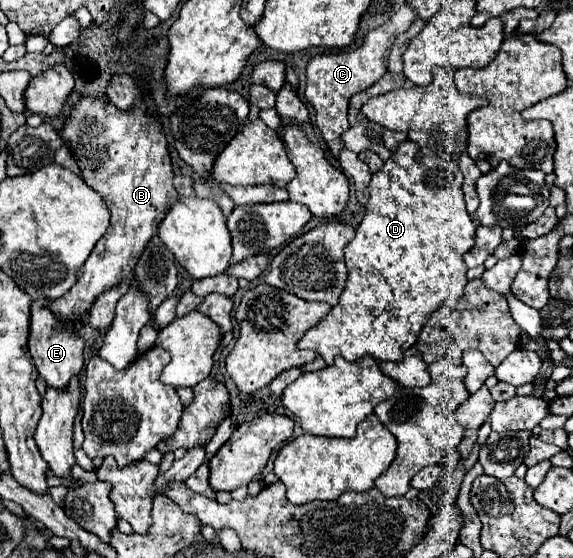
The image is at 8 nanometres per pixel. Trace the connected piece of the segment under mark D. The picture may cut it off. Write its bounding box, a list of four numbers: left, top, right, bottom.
[297,140,477,364]

